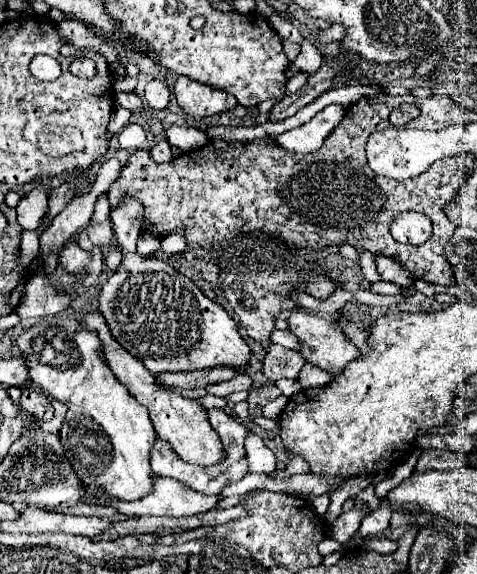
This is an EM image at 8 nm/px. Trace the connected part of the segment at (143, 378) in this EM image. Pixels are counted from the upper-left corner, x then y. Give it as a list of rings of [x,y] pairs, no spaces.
[[[99,312],[89,314],[83,320],[83,326],[87,330],[95,330],[99,334],[99,338],[103,342],[105,360],[111,366],[113,374],[117,376],[117,380],[121,384],[125,384],[129,388],[129,392],[137,398],[139,404],[147,406],[149,418],[151,418],[151,422],[155,426],[157,436],[167,440],[173,446],[173,450],[179,454],[179,458],[183,458],[187,462],[193,462],[193,464],[201,464],[201,466],[217,464],[217,462],[223,460],[225,454],[223,454],[221,440],[217,438],[215,430],[207,422],[207,414],[205,414],[205,408],[201,404],[197,404],[195,400],[183,398],[181,394],[177,394],[171,388],[161,388],[161,384],[157,384],[157,376],[151,374],[145,368],[145,364],[141,364],[141,360],[137,360],[135,356],[125,352],[125,348],[111,336],[111,332],[109,332],[109,328],[107,328],[107,324],[105,324],[105,320],[103,320],[103,316]]]

